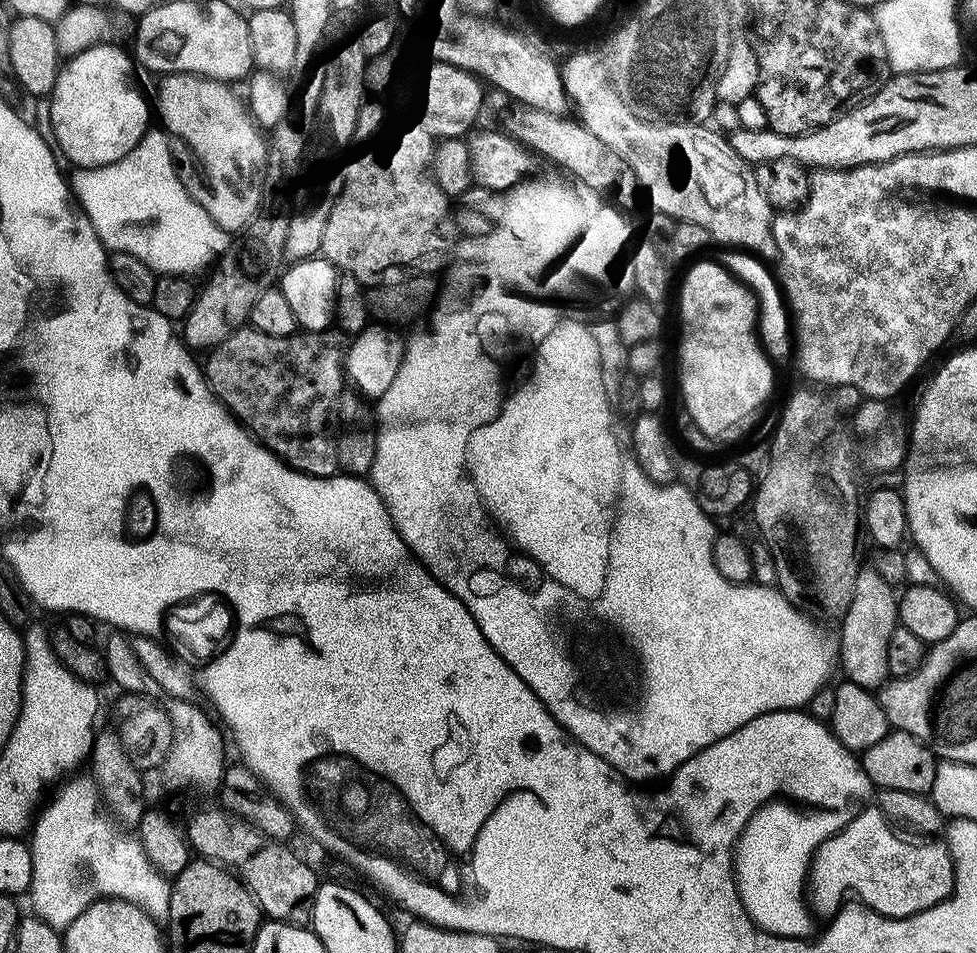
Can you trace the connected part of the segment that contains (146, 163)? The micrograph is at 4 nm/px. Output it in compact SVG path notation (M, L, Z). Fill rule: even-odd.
M152 126L144 137L118 162L110 162L97 168L76 168L70 176L72 195L81 212L90 218L90 226L94 226L94 234L104 243L109 253L121 252L134 254L138 262L146 262L150 270L164 276L192 278L195 272L211 269L229 251L230 234L186 190L180 181L180 171L176 169L176 160L170 150L168 135L163 127Z

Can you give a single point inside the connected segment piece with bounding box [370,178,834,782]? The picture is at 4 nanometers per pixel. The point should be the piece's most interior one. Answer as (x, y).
(505, 466)

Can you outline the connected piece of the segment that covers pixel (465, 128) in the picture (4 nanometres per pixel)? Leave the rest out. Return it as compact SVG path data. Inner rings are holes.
M434 62L424 78L424 93L420 96L418 123L433 138L459 140L473 131L476 119L484 108L484 88L480 77L453 64Z

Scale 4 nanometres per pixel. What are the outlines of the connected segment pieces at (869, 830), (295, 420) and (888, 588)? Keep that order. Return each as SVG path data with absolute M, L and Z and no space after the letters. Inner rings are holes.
M874 804L854 814L844 829L827 839L818 847L810 866L807 878L806 900L809 911L817 918L829 920L833 918L843 907L843 898L846 890L858 887L866 880L866 874L870 874L870 898L873 907L880 910L884 908L885 915L892 919L910 917L922 909L941 904L952 896L956 886L955 860L949 852L948 843L940 838L932 838L922 846L902 840L894 831L884 812Z
M241 326L232 332L218 347L211 349L207 353L208 361L203 361L202 371L204 377L208 379L208 385L212 388L212 393L220 399L220 403L279 459L283 460L288 467L306 473L307 476L334 476L341 471L338 462L338 446L336 437L338 435L338 421L336 411L341 394L346 391L346 373L344 370L344 358L346 355L346 344L342 339L341 333L336 330L327 332L306 332L297 331L295 335L288 337L271 337L270 334L259 332L251 326Z
M861 567L856 573L854 594L850 598L850 606L842 613L840 624L840 652L838 648L838 664L844 667L844 672L851 683L869 690L876 690L889 679L888 663L886 662L886 642L893 630L898 626L898 592L893 584L886 582L875 567Z

